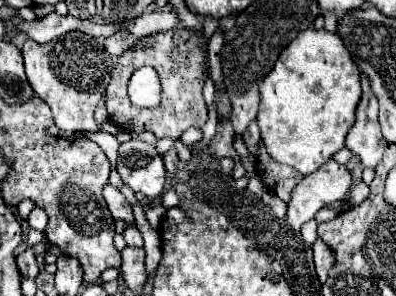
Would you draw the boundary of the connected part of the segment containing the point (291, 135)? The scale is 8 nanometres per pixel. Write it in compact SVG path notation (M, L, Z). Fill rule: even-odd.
M303 30L281 52L273 70L259 84L259 94L261 94L261 100L259 100L257 124L267 152L279 164L289 164L301 174L311 174L323 162L327 162L337 150L345 146L345 136L351 124L355 122L355 108L361 98L359 70L353 64L347 48L343 46L343 40L335 32Z

